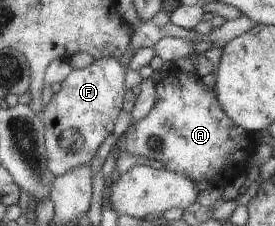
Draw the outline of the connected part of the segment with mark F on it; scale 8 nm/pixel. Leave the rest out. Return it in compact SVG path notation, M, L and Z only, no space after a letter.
M116 58L97 59L85 69L77 69L61 83L59 93L51 97L41 118L45 125L47 160L55 175L63 175L73 167L91 165L101 144L112 134L121 111L130 103L125 87L128 65Z

